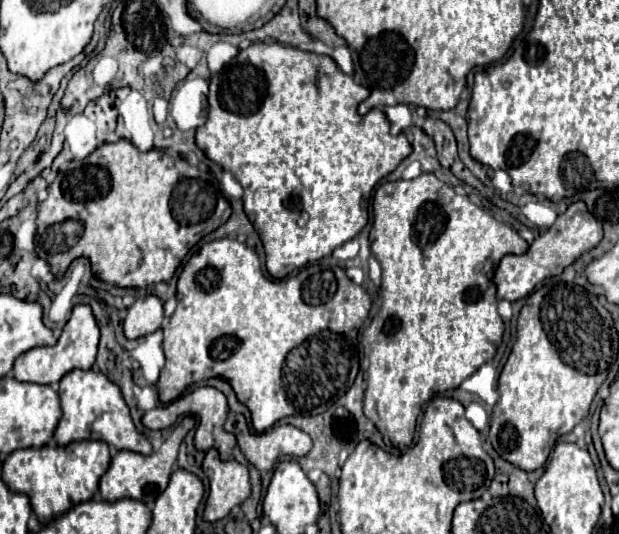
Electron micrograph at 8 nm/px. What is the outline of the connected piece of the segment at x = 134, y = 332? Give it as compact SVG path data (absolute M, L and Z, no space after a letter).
M154 294L136 298L136 302L128 308L124 318L124 334L126 338L140 338L156 332L164 320L162 300Z

